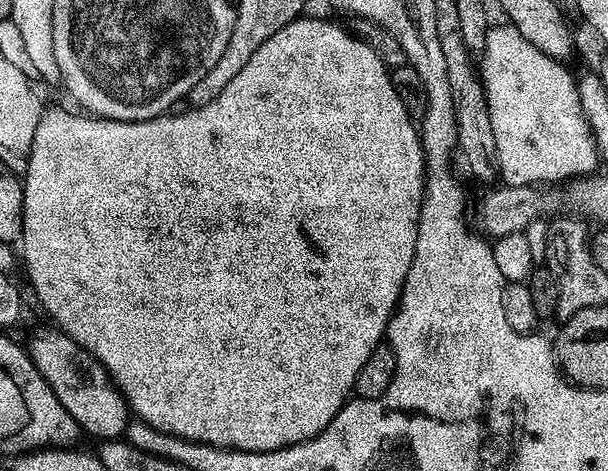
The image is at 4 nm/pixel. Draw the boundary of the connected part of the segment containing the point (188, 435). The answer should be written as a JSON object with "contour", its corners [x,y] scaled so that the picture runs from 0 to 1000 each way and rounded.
{"contour":[[[492,36],[492,38],[487,38],[487,40],[482,40],[482,45],[479,45],[479,47],[477,47],[477,49],[475,49],[475,51],[474,51],[474,53],[467,53],[467,62],[461,62],[461,64],[459,64],[459,66],[456,66],[456,68],[454,68],[454,70],[447,70],[447,79],[441,79],[441,87],[434,87],[434,96],[428,96],[428,104],[421,104],[421,113],[414,113],[414,121],[413,121],[413,125],[411,125],[411,127],[408,127],[408,138],[401,138],[401,146],[395,146],[395,155],[388,155],[388,163],[382,163],[382,172],[375,172],[375,183],[372,183],[372,185],[370,185],[370,189],[368,189],[368,197],[362,197],[362,206],[355,206],[355,214],[349,214],[349,217],[347,217],[347,219],[344,219],[344,221],[342,221],[342,223],[336,223],[336,225],[334,225],[334,227],[322,227],[322,229],[317,229],[317,231],[316,231],[316,234],[313,234],[313,236],[311,236],[311,238],[309,238],[309,240],[306,240],[306,242],[304,242],[304,244],[303,244],[303,246],[286,246],[286,244],[278,244],[278,242],[270,242],[270,244],[263,244],[263,246],[260,246],[260,251],[258,251],[258,253],[229,253],[229,255],[227,255],[227,259],[225,259],[225,261],[207,261],[207,259],[206,259],[206,257],[202,257],[202,255],[201,255],[201,253],[169,253],[169,251],[166,251],[166,248],[143,248],[143,246],[141,246],[141,244],[140,244],[140,242],[135,242],[135,244],[137,244],[137,246],[135,246],[135,244],[120,244],[120,240],[118,240],[118,238],[115,238],[115,236],[82,236],[82,234],[77,234],[77,236],[76,236],[76,238],[74,238],[74,242],[71,242],[71,248],[69,248],[69,255],[67,255],[67,257],[66,257],[66,265],[64,265],[64,268],[63,268],[63,272],[61,272],[61,274],[59,274],[59,291],[58,291],[58,293],[56,293],[56,297],[54,297],[54,299],[53,299],[53,308],[51,308],[51,310],[49,310],[49,316],[48,316],[48,323],[46,323],[46,335],[44,335],[44,340],[43,340],[43,369],[41,369],[41,374],[39,374],[39,386],[38,386],[38,391],[36,391],[36,505],[35,505],[35,510],[33,510],[33,550],[35,550],[35,556],[36,556],[36,550],[38,550],[38,554],[39,554],[39,556],[43,556],[43,584],[44,584],[44,588],[46,588],[46,590],[49,590],[49,601],[51,601],[51,605],[53,605],[53,607],[56,607],[56,626],[58,626],[58,631],[59,631],[59,633],[63,633],[63,643],[64,643],[64,648],[66,648],[66,650],[69,650],[69,652],[71,652],[71,656],[72,656],[72,658],[76,658],[76,660],[77,660],[77,665],[79,665],[79,667],[82,667],[82,669],[84,669],[84,673],[86,673],[86,675],[89,675],[89,677],[90,677],[90,682],[92,682],[92,684],[95,684],[95,686],[90,686],[90,688],[94,688],[94,692],[95,692],[95,694],[97,694],[97,696],[100,696],[100,701],[104,701],[104,703],[107,703],[107,705],[109,705],[109,709],[112,709],[112,711],[117,711],[117,715],[118,715],[118,718],[120,718],[120,720],[122,720],[122,722],[123,722],[123,724],[125,724],[125,726],[127,726],[127,728],[128,728],[128,730],[130,730],[130,732],[132,732],[132,735],[135,735],[135,739],[138,739],[138,743],[141,743],[141,745],[143,745],[143,747],[145,747],[145,749],[146,749],[146,754],[156,754],[156,756],[158,756],[158,760],[160,760],[160,762],[161,762],[161,764],[163,764],[163,766],[164,766],[164,769],[168,769],[168,775],[169,775],[169,779],[173,779],[173,781],[174,781],[174,790],[178,790],[178,792],[179,792],[179,796],[181,796],[181,803],[183,803],[183,805],[186,805],[186,807],[188,807],[188,813],[189,813],[189,815],[191,815],[191,817],[192,817],[192,820],[194,820],[194,828],[196,828],[196,830],[199,830],[199,834],[201,834],[201,839],[202,839],[202,843],[204,843],[204,845],[206,845],[206,847],[207,847],[207,862],[209,862],[209,864],[212,864],[212,866],[214,866],[214,870],[215,870],[215,875],[219,875],[219,879],[220,879],[220,881],[222,881],[222,883],[225,883],[225,887],[227,887],[227,890],[229,890],[229,892],[232,892],[232,896],[235,896],[235,898],[242,898],[242,900],[243,900],[243,904],[247,904],[247,907],[255,907],[255,909],[257,909],[257,911],[258,911],[258,913],[260,913],[260,915],[268,915],[268,917],[270,917],[270,919],[276,919],[276,921],[278,921],[278,924],[288,924],[288,926],[289,926],[289,928],[296,928],[296,930],[298,930],[298,932],[314,932],[314,934],[316,934],[316,938],[319,938],[319,941],[340,941],[340,943],[342,943],[342,945],[349,945],[349,947],[350,947],[350,949],[373,949],[373,953],[375,953],[375,955],[378,955],[378,958],[459,958],[459,955],[461,955],[461,953],[462,953],[462,951],[464,951],[464,949],[479,949],[479,947],[480,947],[480,945],[487,945],[487,943],[488,943],[488,941],[498,941],[498,938],[500,938],[500,936],[507,936],[507,934],[508,934],[508,932],[512,932],[512,930],[513,930],[513,928],[520,928],[520,926],[521,926],[521,924],[525,924],[525,921],[526,921],[526,917],[530,917],[530,913],[531,913],[531,911],[535,911],[535,907],[536,907],[536,904],[539,904],[539,902],[541,902],[541,898],[543,898],[543,896],[544,896],[544,894],[546,894],[546,885],[553,885],[553,877],[554,877],[554,875],[556,875],[556,870],[559,870],[559,866],[563,866],[563,864],[564,864],[564,860],[567,860],[567,858],[569,858],[569,856],[571,856],[571,851],[572,851],[572,849],[574,849],[574,847],[576,847],[576,845],[577,845],[577,839],[579,839],[579,832],[581,832],[581,826],[582,826],[582,811],[584,811],[584,809],[586,809],[586,792],[592,792],[592,783],[599,783],[599,766],[605,766],[605,758],[612,758],[612,741],[618,741],[618,739],[620,739],[620,737],[622,737],[622,735],[625,735],[625,730],[627,730],[627,728],[628,728],[628,726],[630,726],[630,720],[632,720],[632,713],[633,713],[633,707],[635,707],[635,694],[637,694],[637,690],[640,690],[640,686],[641,686],[641,673],[643,673],[643,669],[646,669],[646,665],[648,665],[648,656],[650,656],[650,652],[653,652],[653,648],[655,648],[655,635],[656,635],[656,631],[660,631],[660,628],[661,628],[661,622],[663,622],[663,616],[661,616],[661,607],[663,607],[663,605],[664,605],[664,597],[666,597],[666,594],[668,594],[668,590],[669,590],[669,588],[671,588],[671,571],[678,571],[678,546],[679,546],[679,544],[681,544],[681,539],[683,539],[683,537],[684,537],[684,495],[686,495],[686,493],[688,493],[688,463],[689,463],[689,461],[691,461],[691,452],[692,452],[692,450],[694,450],[694,416],[696,416],[696,414],[699,414],[699,410],[701,410],[701,389],[702,389],[702,382],[704,382],[704,365],[702,365],[702,361],[701,361],[701,323],[699,323],[699,321],[696,321],[696,316],[694,316],[694,291],[692,291],[692,285],[691,285],[691,278],[689,278],[689,272],[688,272],[688,270],[686,270],[686,268],[684,268],[684,261],[683,261],[683,255],[679,255],[679,253],[676,253],[676,251],[674,251],[674,242],[673,242],[673,240],[671,240],[671,231],[664,231],[664,214],[658,214],[658,197],[651,197],[651,189],[650,189],[650,187],[648,187],[648,183],[646,183],[646,180],[645,180],[645,172],[643,172],[643,170],[641,170],[641,153],[643,153],[643,144],[640,144],[640,142],[637,142],[637,140],[635,140],[635,134],[633,134],[633,132],[632,132],[632,130],[625,130],[625,121],[623,121],[623,119],[622,119],[622,115],[620,115],[620,113],[617,113],[617,110],[615,110],[615,106],[612,106],[612,102],[610,102],[610,100],[609,100],[609,96],[607,96],[607,91],[604,91],[604,89],[602,89],[602,85],[600,85],[600,83],[597,83],[597,81],[594,81],[594,79],[590,79],[590,76],[589,76],[589,74],[587,74],[587,72],[582,72],[582,70],[577,70],[577,74],[574,74],[574,70],[572,70],[572,68],[569,68],[569,66],[567,66],[567,62],[566,62],[566,59],[563,59],[563,57],[561,57],[561,53],[559,53],[559,51],[556,51],[556,49],[548,49],[548,45],[546,45],[546,42],[543,42],[543,40],[503,40],[503,38],[505,38],[505,36]]]}

